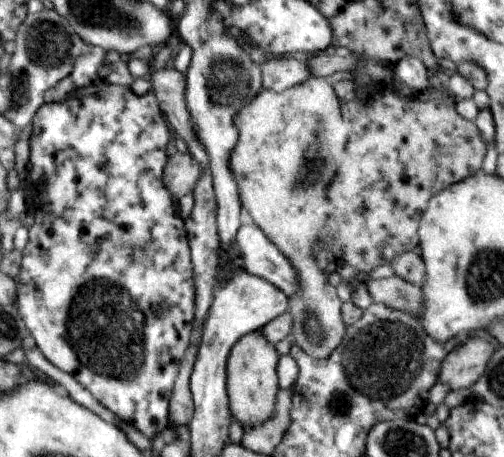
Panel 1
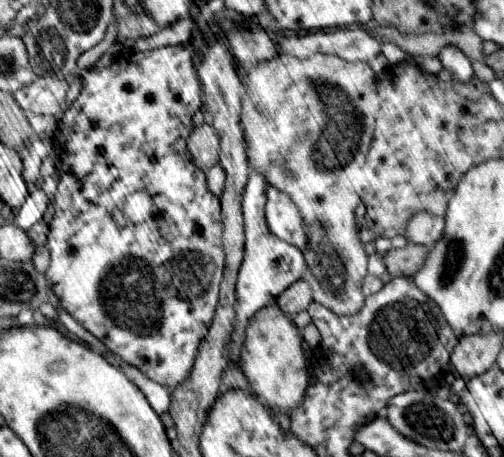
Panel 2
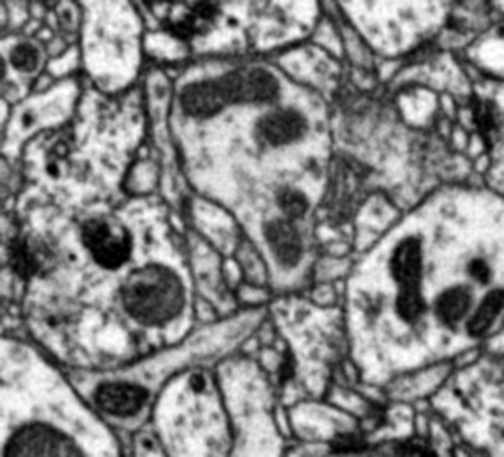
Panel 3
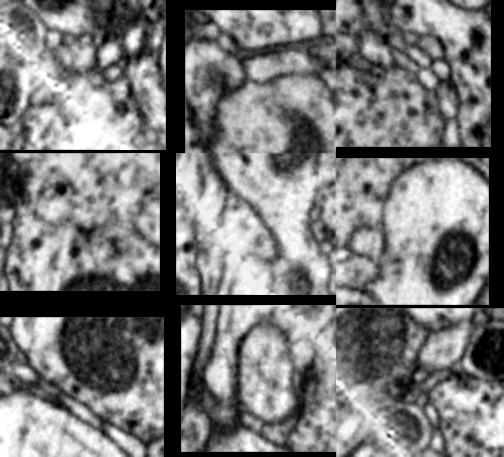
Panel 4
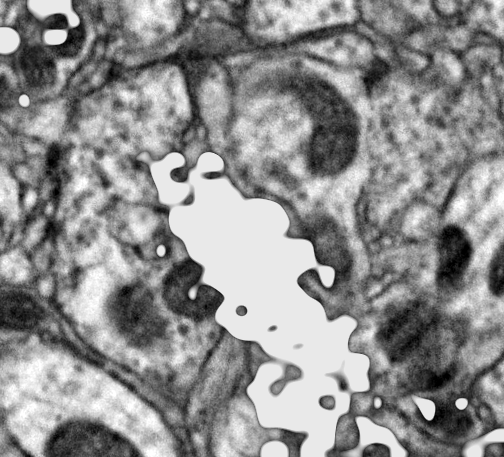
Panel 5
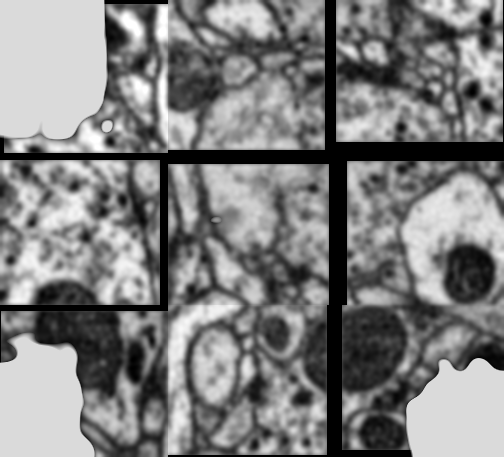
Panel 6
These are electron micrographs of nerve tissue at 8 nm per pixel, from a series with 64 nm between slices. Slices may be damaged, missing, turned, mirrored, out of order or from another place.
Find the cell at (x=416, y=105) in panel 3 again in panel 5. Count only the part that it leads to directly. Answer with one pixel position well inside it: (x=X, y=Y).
(x=450, y=68)

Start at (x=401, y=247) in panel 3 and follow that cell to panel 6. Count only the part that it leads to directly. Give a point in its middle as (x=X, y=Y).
(x=458, y=244)

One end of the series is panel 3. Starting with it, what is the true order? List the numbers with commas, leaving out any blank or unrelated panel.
3, 5, 2, 4, 1, 6

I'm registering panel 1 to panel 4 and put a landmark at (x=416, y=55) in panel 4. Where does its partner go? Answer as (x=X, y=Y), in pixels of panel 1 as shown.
(x=457, y=87)

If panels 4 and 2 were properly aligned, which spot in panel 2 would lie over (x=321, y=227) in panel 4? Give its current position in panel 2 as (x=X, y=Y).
(x=361, y=228)

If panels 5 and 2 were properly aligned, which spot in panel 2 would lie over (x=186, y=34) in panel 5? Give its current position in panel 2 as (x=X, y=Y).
(x=200, y=21)

